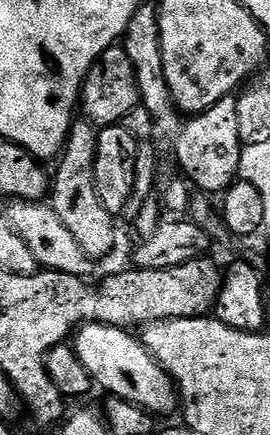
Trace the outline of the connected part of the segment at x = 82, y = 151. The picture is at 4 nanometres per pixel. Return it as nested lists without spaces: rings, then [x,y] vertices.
[[[75,119],[71,122],[71,130],[67,142],[63,144],[63,152],[57,158],[55,173],[50,178],[49,204],[56,215],[65,223],[65,228],[77,239],[81,251],[92,259],[107,257],[115,249],[116,218],[97,199],[97,183],[95,182],[95,164],[97,163],[97,143],[99,129],[86,119]]]

